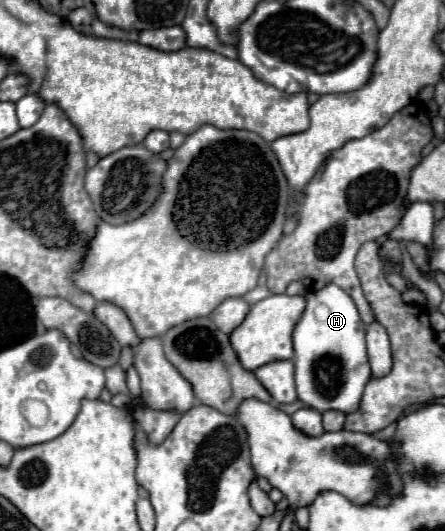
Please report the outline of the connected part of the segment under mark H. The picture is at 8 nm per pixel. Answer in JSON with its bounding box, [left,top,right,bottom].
[294,284,372,414]

